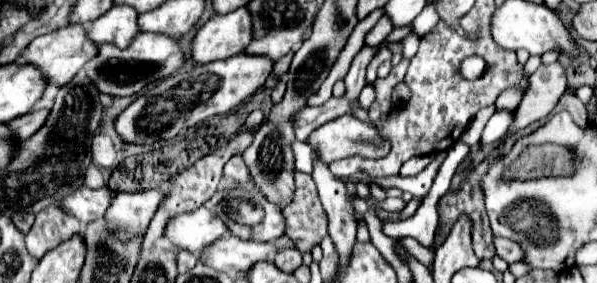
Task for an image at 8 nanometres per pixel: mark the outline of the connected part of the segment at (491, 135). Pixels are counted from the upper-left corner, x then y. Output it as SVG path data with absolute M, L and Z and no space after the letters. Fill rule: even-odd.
M501 110L501 112L495 112L489 122L485 124L483 128L483 134L481 134L481 144L491 144L495 140L499 140L503 136L503 132L507 132L509 124L511 124L511 116L513 112L507 112L507 110Z

